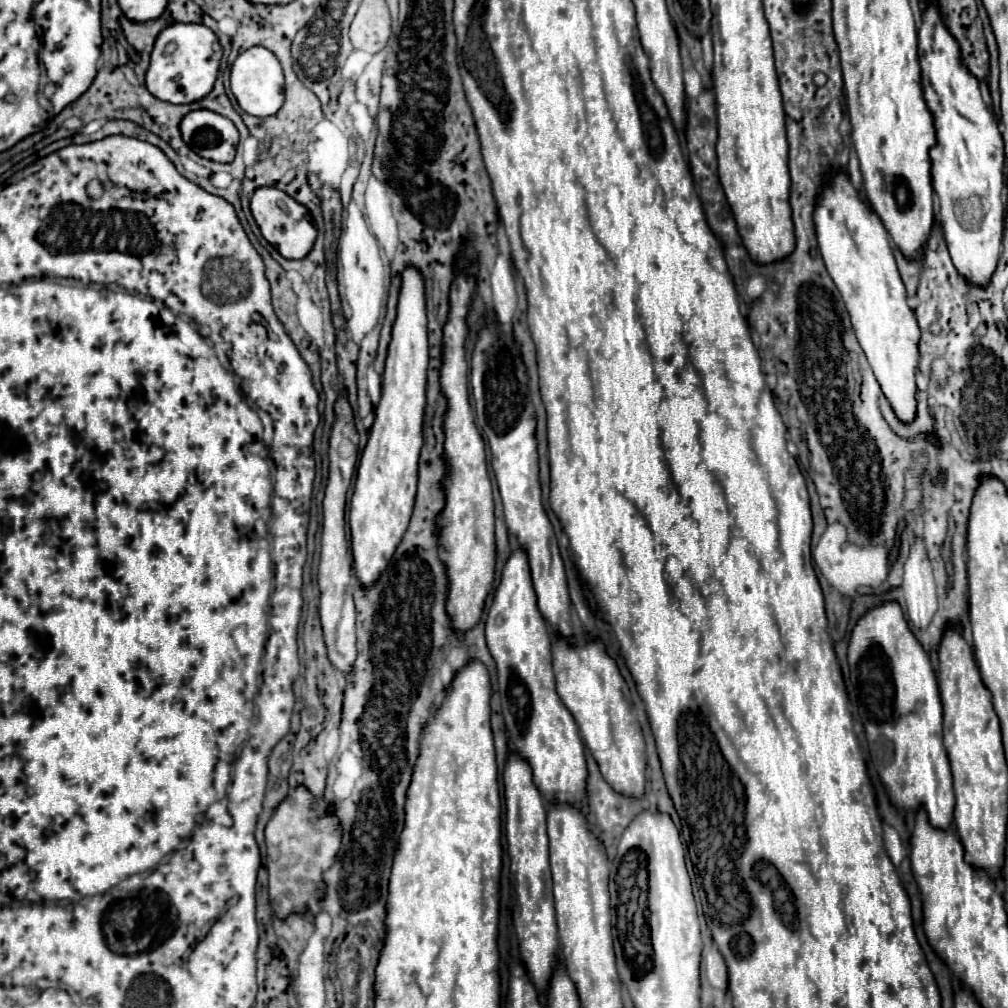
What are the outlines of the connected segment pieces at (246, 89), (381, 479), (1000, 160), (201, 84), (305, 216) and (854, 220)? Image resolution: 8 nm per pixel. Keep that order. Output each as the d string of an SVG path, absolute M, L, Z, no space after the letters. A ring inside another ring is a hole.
M251 47L237 57L231 69L231 89L241 105L243 111L255 117L269 117L275 115L285 99L283 93L283 71L279 59L267 51L265 47Z
M415 271L403 273L397 305L397 321L389 343L383 373L383 395L375 409L375 423L363 449L355 491L349 507L353 571L363 587L373 587L387 569L391 555L407 531L417 491L417 461L423 445L423 411L427 385L427 315L423 303L423 279Z
M927 11L923 15L923 25L919 29L919 61L923 71L923 93L929 109L935 117L937 145L931 149L931 175L933 189L939 197L939 213L941 213L941 229L947 241L947 249L951 261L959 275L975 287L987 287L991 275L1001 257L1001 241L1003 241L1003 191L1005 191L1005 155L1003 155L1003 139L997 129L997 121L993 113L989 113L987 105L981 99L979 81L971 79L963 67L959 67L959 47L955 47L955 39L947 35L947 27L939 23L939 15L935 11Z
M173 23L159 33L151 63L147 69L147 89L161 101L169 103L195 103L207 97L219 73L223 49L217 35L197 23ZM177 77L177 79L175 79Z
M259 187L251 197L253 217L263 233L263 237L285 257L285 259L303 259L317 239L317 229L313 225L311 213L307 207L297 203L293 197L283 193L277 187Z
M845 173L837 175L831 181L831 187L823 191L823 199L819 199L813 219L823 261L845 301L859 345L865 351L895 417L909 425L917 415L915 373L919 367L921 331L913 309L907 305L905 285L895 265L889 233L871 207L857 197L855 187Z

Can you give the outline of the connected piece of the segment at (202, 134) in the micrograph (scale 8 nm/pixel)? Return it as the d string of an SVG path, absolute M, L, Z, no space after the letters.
M199 109L191 111L181 123L183 141L201 157L231 163L239 143L239 131L231 119Z

